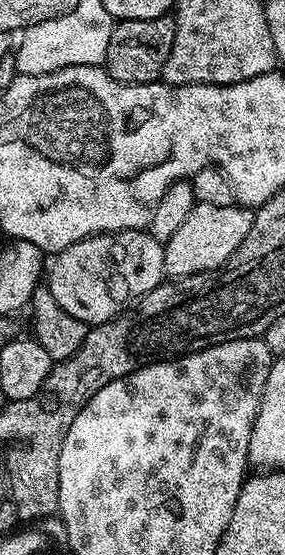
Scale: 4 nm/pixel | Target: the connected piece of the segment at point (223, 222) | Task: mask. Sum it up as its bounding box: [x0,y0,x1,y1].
[163,203,255,278]

